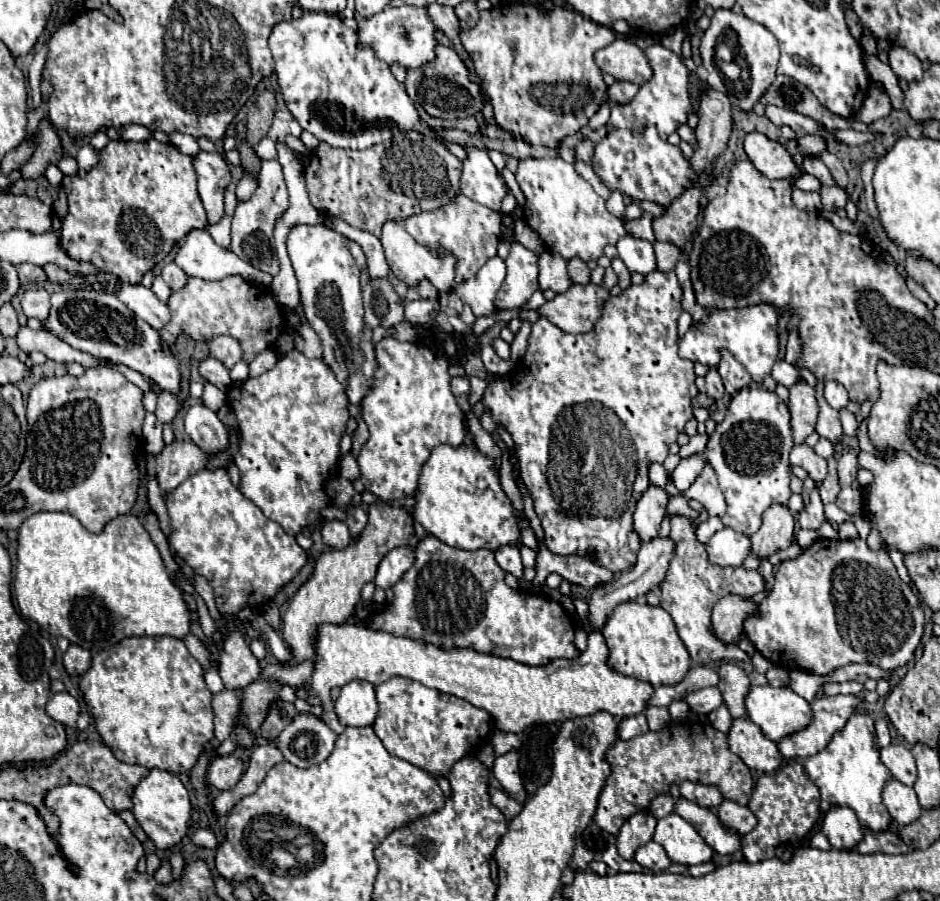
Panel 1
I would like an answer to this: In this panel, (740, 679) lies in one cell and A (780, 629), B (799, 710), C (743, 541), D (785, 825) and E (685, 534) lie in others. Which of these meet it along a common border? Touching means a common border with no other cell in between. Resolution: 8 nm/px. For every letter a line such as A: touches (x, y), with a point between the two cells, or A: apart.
A: apart
B: touches (743, 701)
C: apart
D: apart
E: touches (724, 661)

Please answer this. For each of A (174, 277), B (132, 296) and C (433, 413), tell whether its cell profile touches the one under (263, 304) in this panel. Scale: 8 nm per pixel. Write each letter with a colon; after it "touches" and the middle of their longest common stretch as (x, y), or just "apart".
A: touches (182, 287)
B: touches (169, 318)
C: apart

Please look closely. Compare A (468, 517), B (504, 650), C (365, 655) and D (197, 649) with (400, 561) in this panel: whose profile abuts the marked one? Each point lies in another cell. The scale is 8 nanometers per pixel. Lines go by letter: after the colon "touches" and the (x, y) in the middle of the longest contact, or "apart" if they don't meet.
A: apart
B: touches (407, 570)
C: apart
D: apart

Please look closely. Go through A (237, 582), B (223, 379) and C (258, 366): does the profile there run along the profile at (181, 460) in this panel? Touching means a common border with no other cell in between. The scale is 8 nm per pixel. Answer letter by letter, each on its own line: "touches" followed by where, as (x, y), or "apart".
A: touches (184, 480)
B: apart
C: apart

